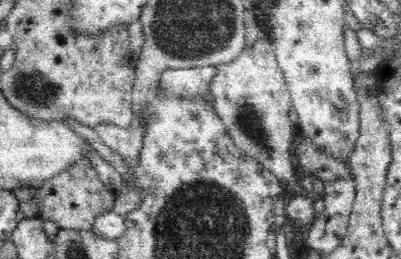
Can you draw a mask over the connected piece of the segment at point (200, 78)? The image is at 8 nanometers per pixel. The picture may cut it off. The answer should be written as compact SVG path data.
M186 67L166 69L160 73L159 88L165 94L180 98L198 98L211 92L210 84L218 67Z

